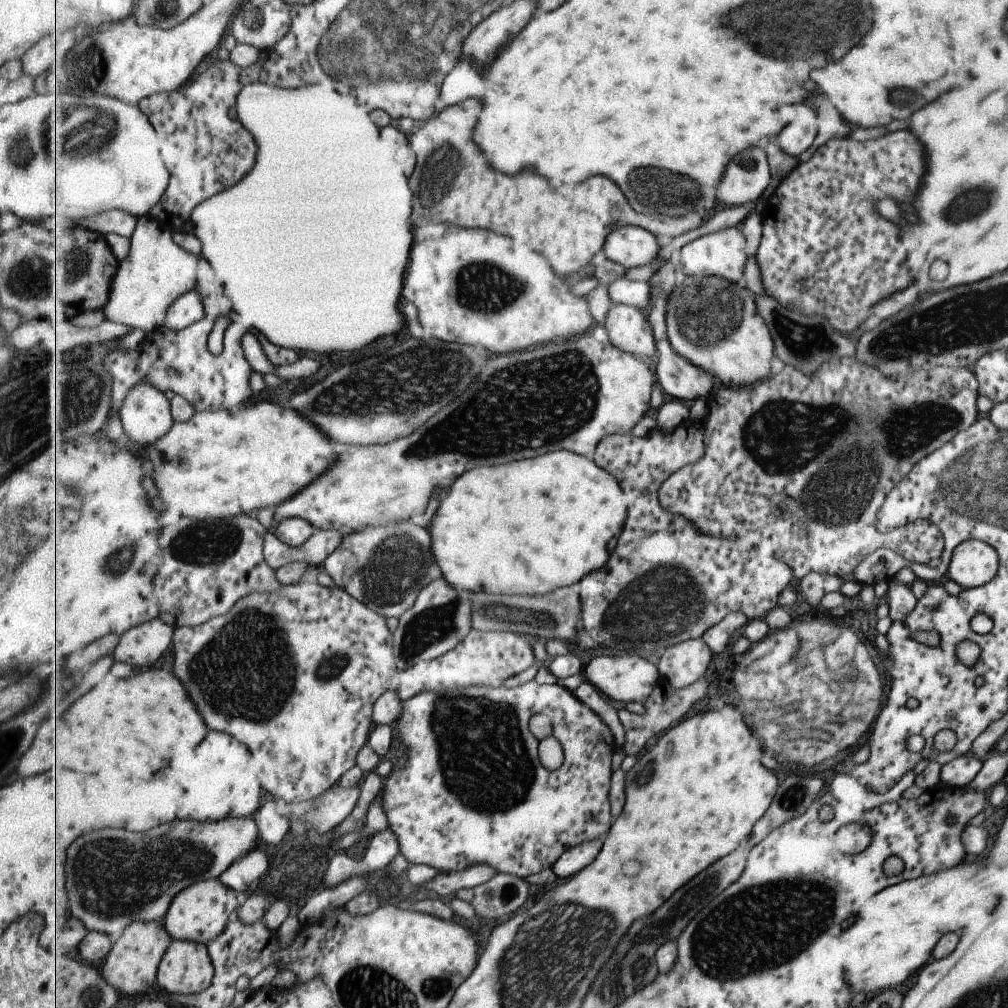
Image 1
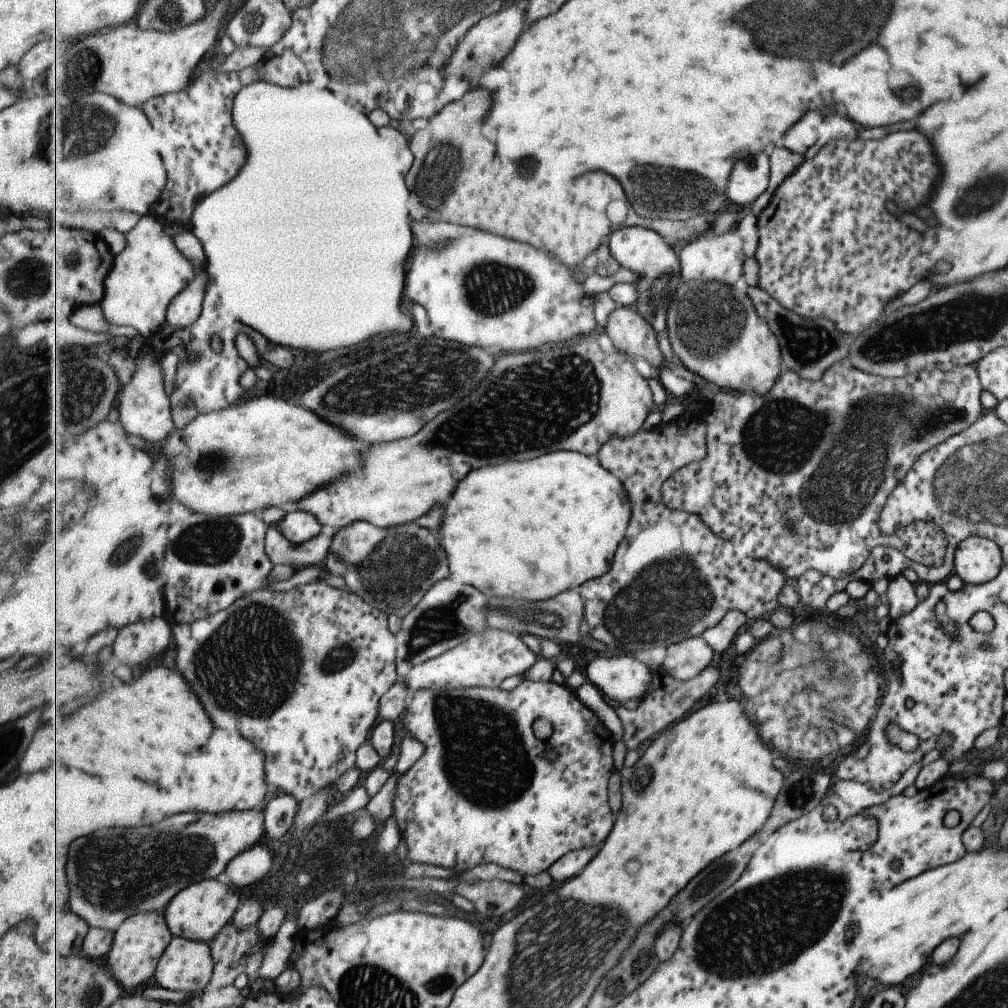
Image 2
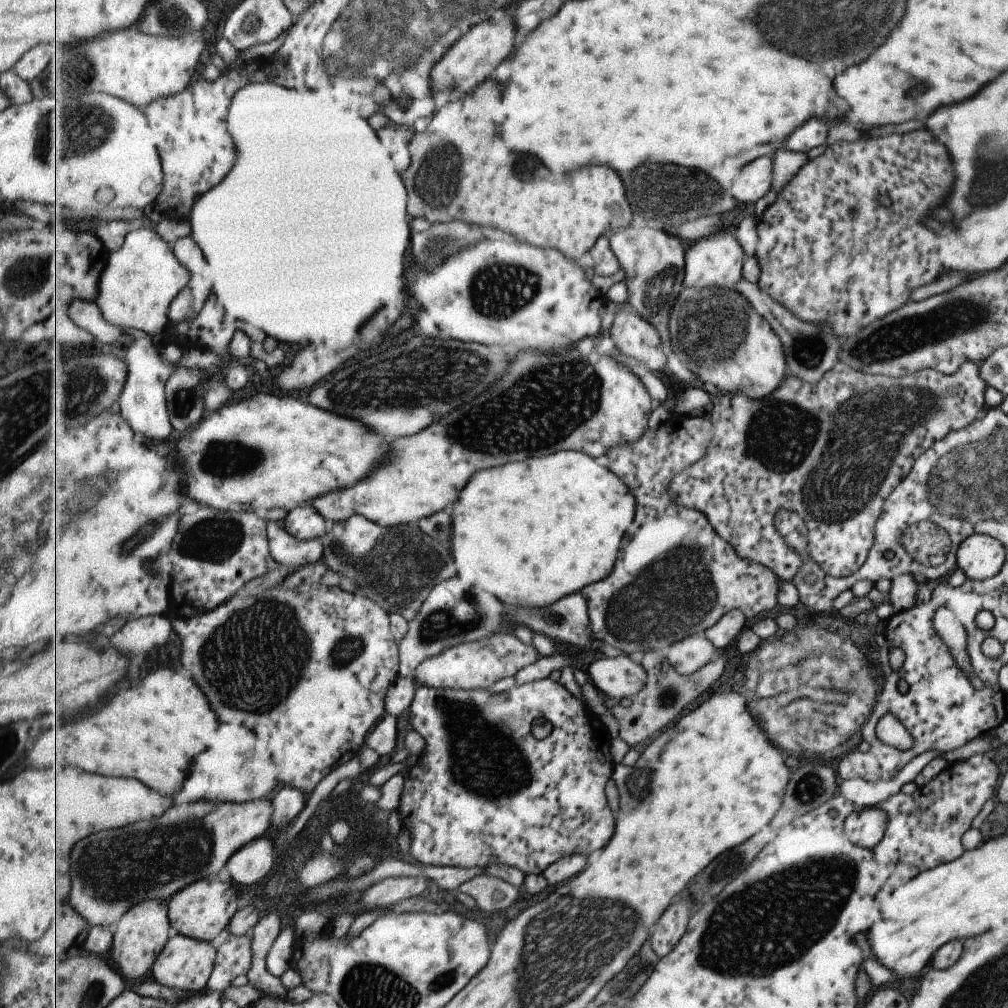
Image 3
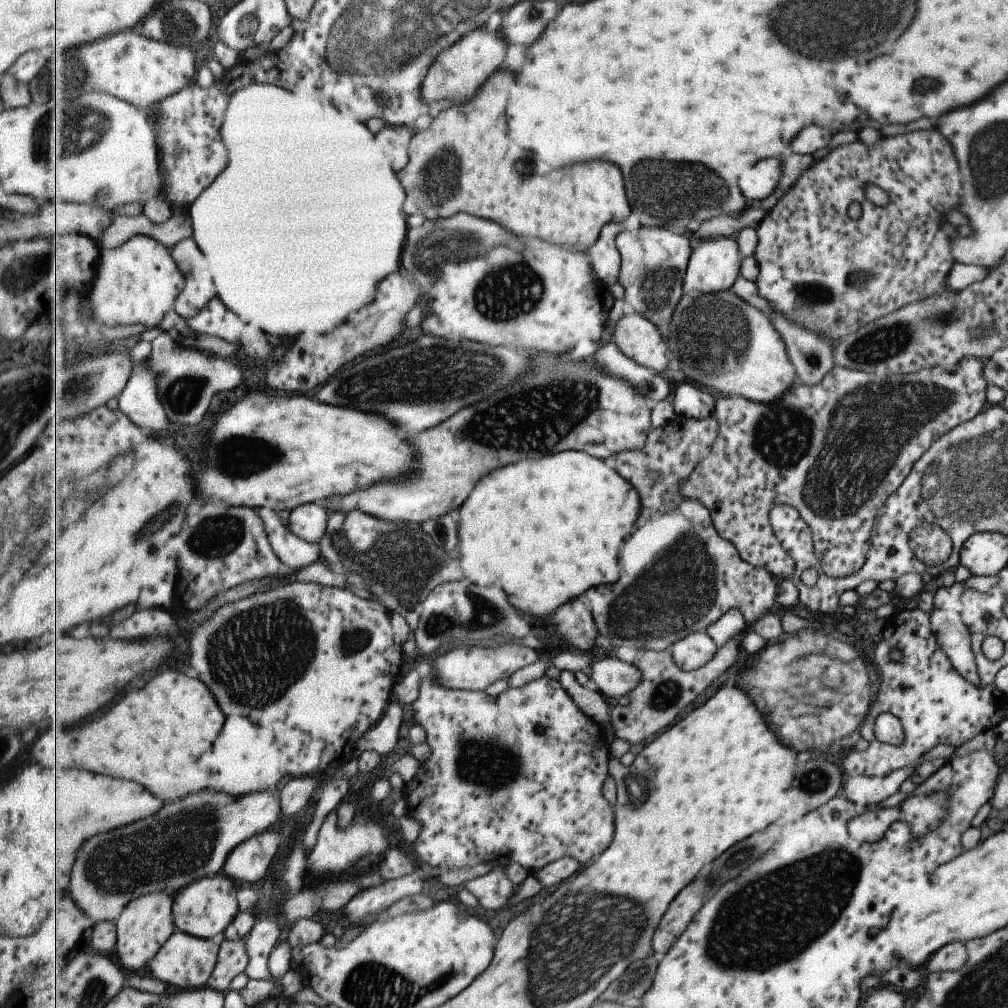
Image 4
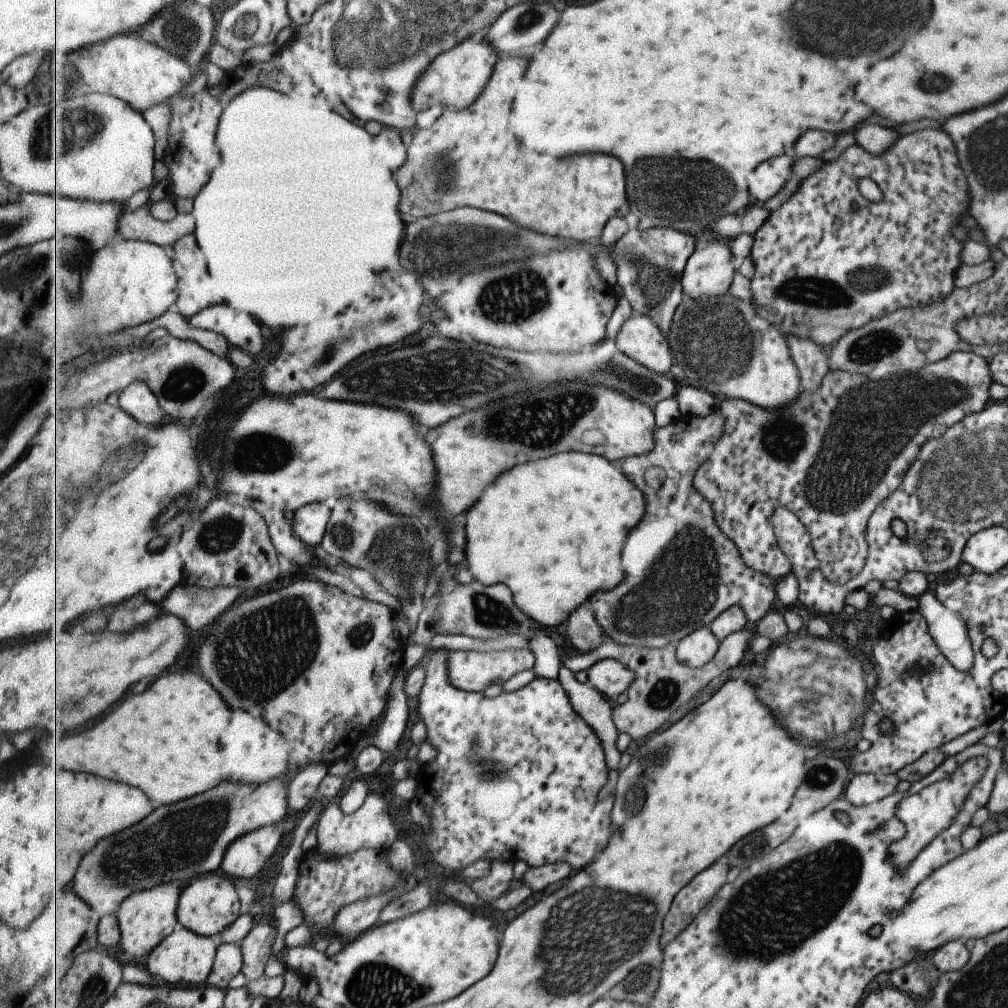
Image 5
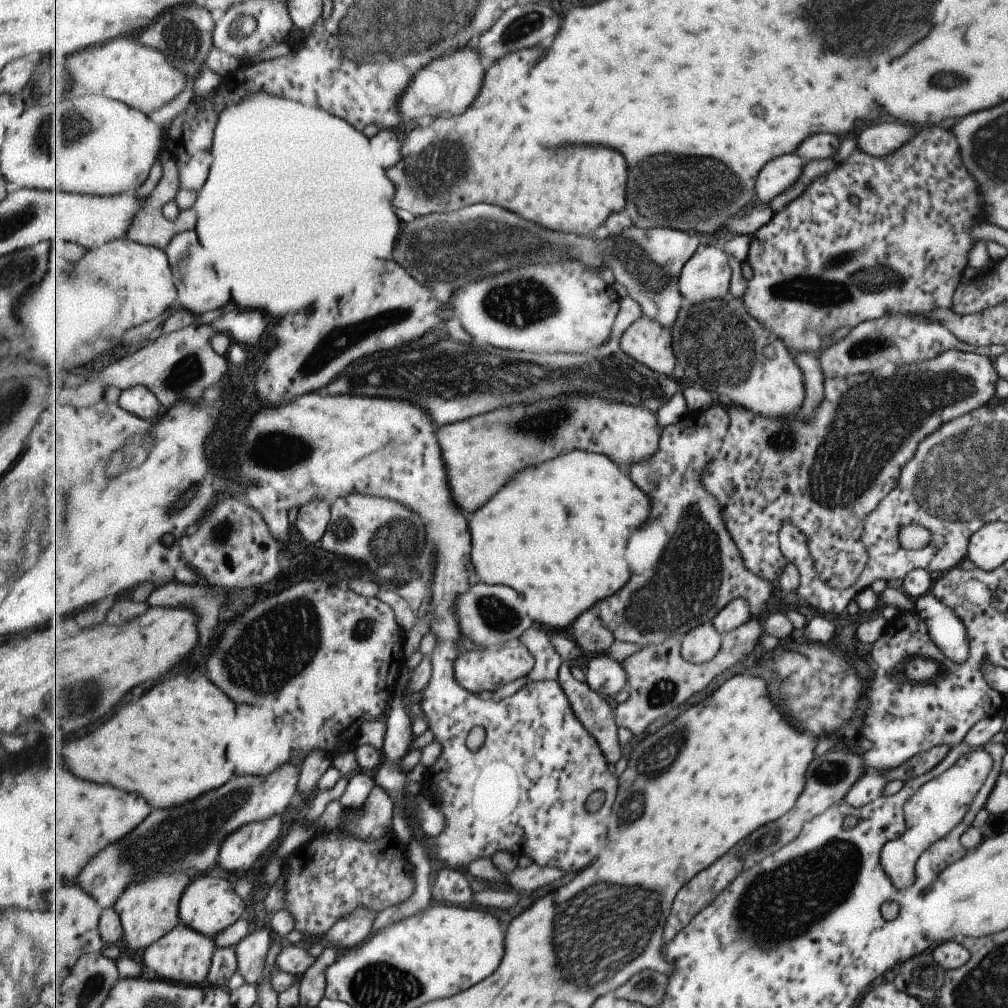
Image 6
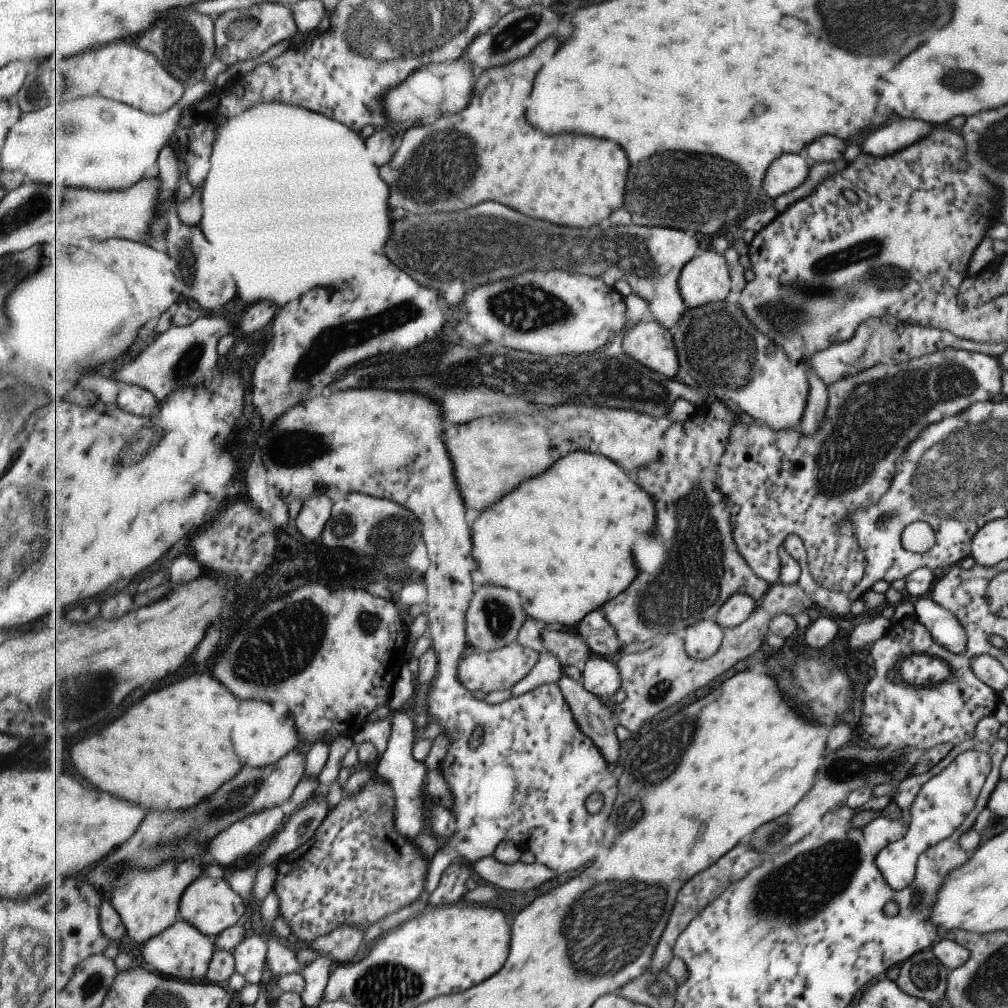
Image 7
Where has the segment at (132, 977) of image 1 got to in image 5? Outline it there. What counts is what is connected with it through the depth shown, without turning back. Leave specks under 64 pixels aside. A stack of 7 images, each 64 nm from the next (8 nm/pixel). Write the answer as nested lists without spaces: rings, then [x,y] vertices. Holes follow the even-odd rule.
[[[169,882],[165,886],[157,888],[147,888],[143,892],[131,894],[119,908],[118,918],[122,932],[121,947],[122,963],[141,962],[145,960],[153,950],[157,948],[167,938],[171,936],[180,926],[177,909],[183,887],[181,882]]]

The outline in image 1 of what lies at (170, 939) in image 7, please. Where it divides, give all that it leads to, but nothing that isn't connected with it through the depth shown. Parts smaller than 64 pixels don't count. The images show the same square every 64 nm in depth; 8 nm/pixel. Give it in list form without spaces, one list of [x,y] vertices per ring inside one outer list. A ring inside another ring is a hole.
[[[173,939],[158,974],[158,990],[193,996],[213,986],[216,968],[208,944]]]

